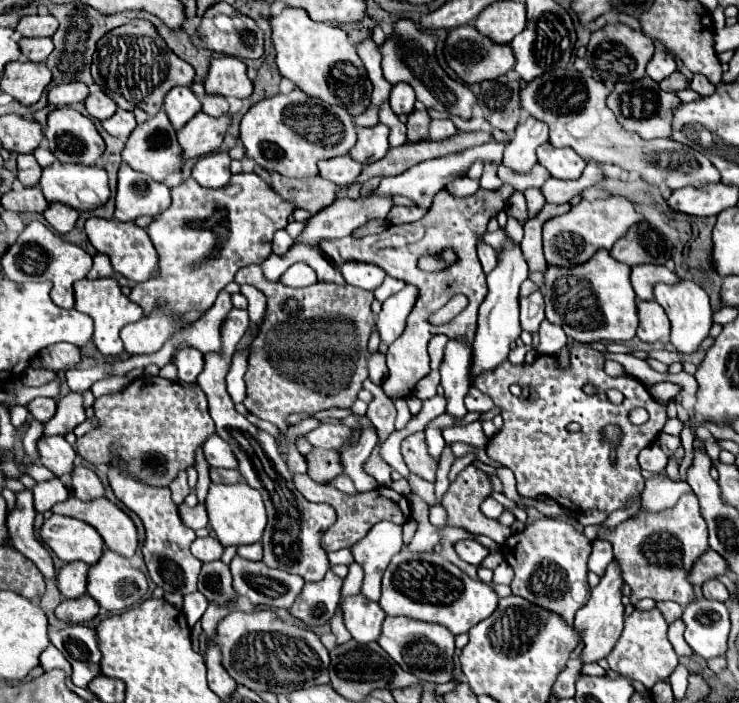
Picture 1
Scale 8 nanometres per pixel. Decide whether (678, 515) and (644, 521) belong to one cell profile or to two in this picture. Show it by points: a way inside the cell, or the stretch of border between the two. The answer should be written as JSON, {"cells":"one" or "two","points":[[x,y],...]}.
{"cells":"one","points":[[661,520]]}

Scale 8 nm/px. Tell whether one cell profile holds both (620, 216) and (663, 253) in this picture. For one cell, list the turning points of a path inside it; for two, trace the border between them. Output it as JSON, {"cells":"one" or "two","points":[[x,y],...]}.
{"cells":"two","points":[[609,250],[612,249],[614,243],[620,237],[623,237],[628,232],[629,226],[644,220]]}

